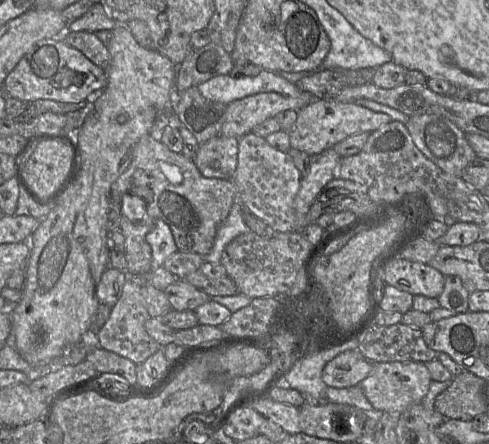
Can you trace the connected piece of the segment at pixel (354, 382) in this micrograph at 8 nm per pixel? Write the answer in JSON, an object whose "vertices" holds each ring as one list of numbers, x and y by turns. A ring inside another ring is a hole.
{"vertices":[[358,349,346,350,325,365,322,379,328,387,347,388,360,385,372,369,373,363]]}

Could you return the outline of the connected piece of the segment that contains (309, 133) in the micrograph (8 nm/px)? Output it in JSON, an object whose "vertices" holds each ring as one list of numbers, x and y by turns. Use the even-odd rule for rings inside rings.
{"vertices":[[314,98,297,111,297,119,288,132,290,146,291,149,299,150,309,155,319,154,351,135,361,132,372,133,391,121,391,117,386,113,372,111,355,102]]}

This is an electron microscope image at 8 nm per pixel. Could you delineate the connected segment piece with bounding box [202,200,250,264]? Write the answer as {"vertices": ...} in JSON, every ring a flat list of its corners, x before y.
{"vertices":[[235,201,225,221,220,225,210,252,202,256,203,262,220,263,225,247,236,237,249,232,244,222,244,207,241,202]]}

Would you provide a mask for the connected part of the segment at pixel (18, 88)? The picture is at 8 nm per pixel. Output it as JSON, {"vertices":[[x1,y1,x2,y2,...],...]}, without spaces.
{"vertices":[[59,38,36,43,6,77,4,89,11,97,24,102,49,99,79,103,85,102,93,91,105,90,107,82,105,70]]}

